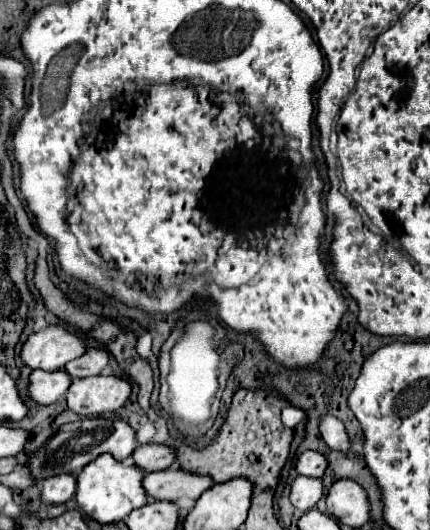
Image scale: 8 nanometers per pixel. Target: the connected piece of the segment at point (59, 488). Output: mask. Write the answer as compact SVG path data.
M59 474L53 478L47 478L41 486L41 502L43 504L65 504L69 498L73 498L77 488L73 474Z

